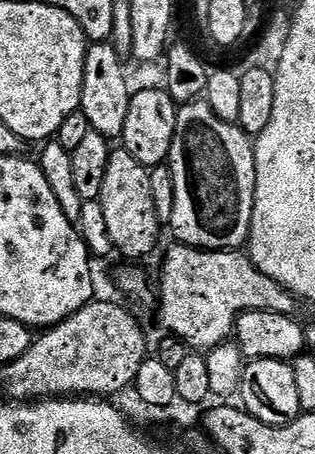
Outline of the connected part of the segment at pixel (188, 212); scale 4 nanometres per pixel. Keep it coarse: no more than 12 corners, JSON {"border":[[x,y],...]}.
{"border":[[206,100],[171,145],[169,229],[199,250],[248,245],[255,147]]}

